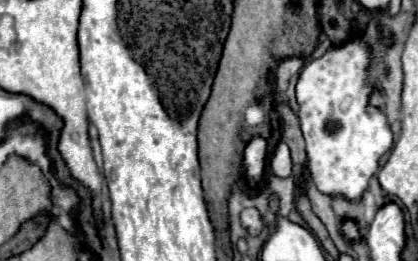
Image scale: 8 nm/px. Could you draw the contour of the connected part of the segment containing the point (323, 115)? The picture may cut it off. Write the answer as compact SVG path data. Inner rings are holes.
M351 40L343 46L333 46L325 52L325 56L311 60L299 74L297 82L297 102L299 102L299 120L301 130L307 144L309 156L309 176L319 192L331 198L343 198L347 202L359 204L363 192L369 188L371 176L379 168L381 156L391 148L393 134L389 130L385 112L369 104L369 94L373 88L381 88L369 72L369 54L363 40Z

